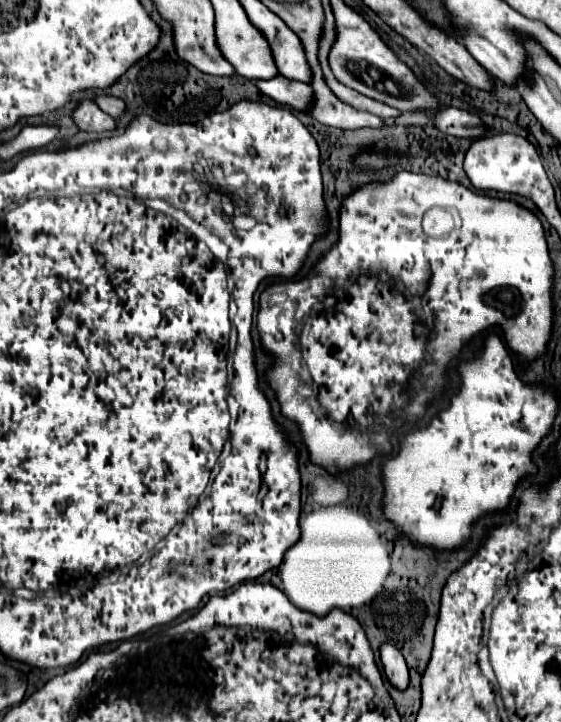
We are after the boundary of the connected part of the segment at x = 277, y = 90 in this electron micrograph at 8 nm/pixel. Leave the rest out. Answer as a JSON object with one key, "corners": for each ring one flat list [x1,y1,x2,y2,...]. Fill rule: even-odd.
{"corners":[[277,75,269,81,257,81,257,87,277,103,289,105,297,111,309,111,313,107,313,89,311,85,287,79,283,75]]}

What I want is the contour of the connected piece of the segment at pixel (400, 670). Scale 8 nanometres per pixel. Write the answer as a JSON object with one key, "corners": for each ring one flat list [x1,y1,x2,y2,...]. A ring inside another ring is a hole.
{"corners":[[381,643,379,655,381,655,381,663,383,663,387,679,397,689,405,689,409,685,409,671,407,671,407,663,405,663,403,655,397,651,397,647,391,643]]}

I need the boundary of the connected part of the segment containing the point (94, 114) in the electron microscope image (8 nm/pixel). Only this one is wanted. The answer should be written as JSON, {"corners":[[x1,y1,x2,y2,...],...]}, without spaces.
{"corners":[[81,101,73,113,73,119,83,131,95,131,95,133,115,131,115,119,105,111,101,111,95,101]]}

